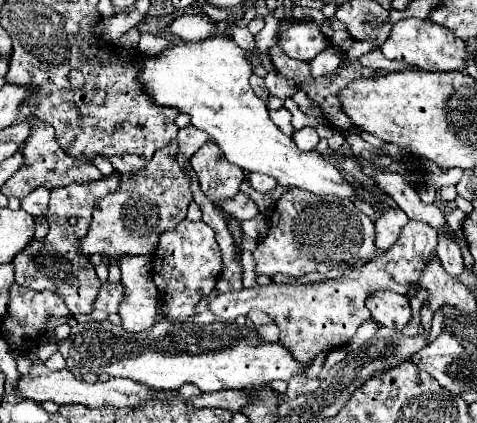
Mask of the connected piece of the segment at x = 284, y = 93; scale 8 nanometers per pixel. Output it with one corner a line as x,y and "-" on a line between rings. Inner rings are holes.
270,71
270,73
264,77
264,81
266,81
268,91
270,91
272,95
280,97
280,99
286,99
286,97
290,97
290,95
296,93
294,83
292,83
290,79
282,77
278,71

